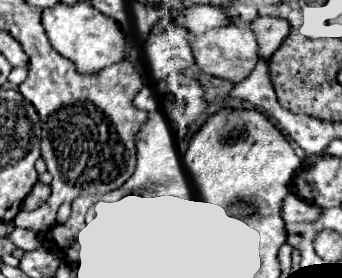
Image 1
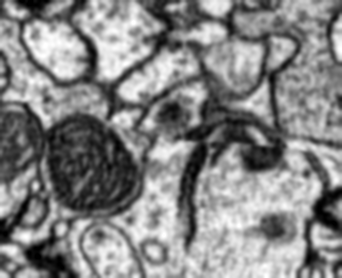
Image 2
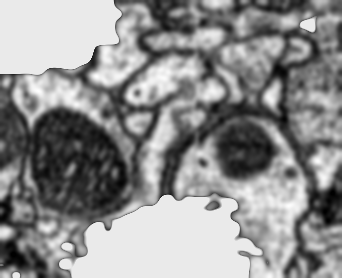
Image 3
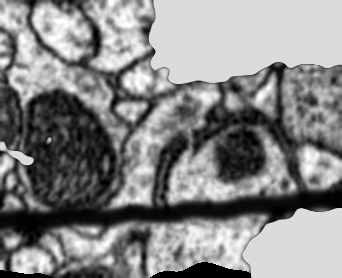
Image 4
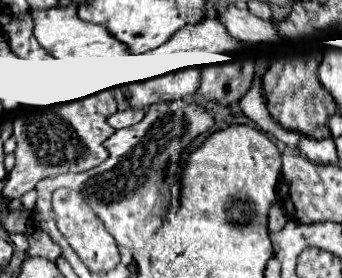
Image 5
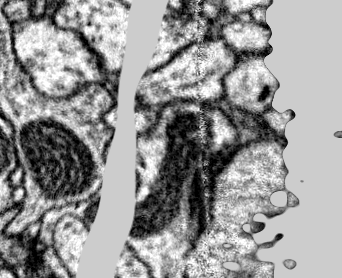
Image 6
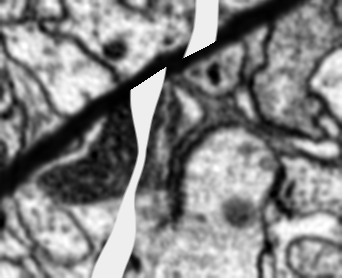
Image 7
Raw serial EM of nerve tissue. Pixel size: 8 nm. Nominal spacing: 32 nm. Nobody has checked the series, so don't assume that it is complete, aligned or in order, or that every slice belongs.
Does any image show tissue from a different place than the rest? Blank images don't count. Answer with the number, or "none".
none

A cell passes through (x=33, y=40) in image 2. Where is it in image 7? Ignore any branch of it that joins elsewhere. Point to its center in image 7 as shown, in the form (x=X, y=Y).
(x=69, y=75)

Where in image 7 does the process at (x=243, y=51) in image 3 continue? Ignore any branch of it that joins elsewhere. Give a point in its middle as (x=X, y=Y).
(x=213, y=68)

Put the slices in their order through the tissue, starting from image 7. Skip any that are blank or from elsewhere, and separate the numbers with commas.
7, 5, 6, 1, 2, 4, 3

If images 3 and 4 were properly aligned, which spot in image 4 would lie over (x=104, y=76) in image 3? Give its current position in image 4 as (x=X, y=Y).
(x=99, y=61)

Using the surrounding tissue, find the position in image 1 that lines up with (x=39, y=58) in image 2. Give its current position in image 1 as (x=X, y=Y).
(x=59, y=44)

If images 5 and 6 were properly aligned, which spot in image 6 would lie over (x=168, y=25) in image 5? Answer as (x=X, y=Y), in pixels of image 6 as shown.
(x=173, y=41)

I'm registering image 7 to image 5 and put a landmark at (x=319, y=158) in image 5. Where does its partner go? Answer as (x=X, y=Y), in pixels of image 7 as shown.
(x=324, y=157)

